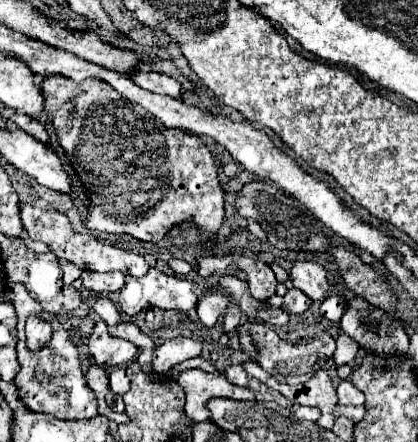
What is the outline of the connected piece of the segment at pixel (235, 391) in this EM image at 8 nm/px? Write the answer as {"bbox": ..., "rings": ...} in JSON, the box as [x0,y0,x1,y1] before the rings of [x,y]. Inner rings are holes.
{"bbox":[176,369,256,421],"rings":[[[198,369],[184,371],[176,377],[180,387],[186,391],[186,415],[194,421],[206,421],[206,403],[212,397],[226,397],[236,401],[253,401],[256,395],[250,389],[232,385],[222,373],[204,373]]]}

